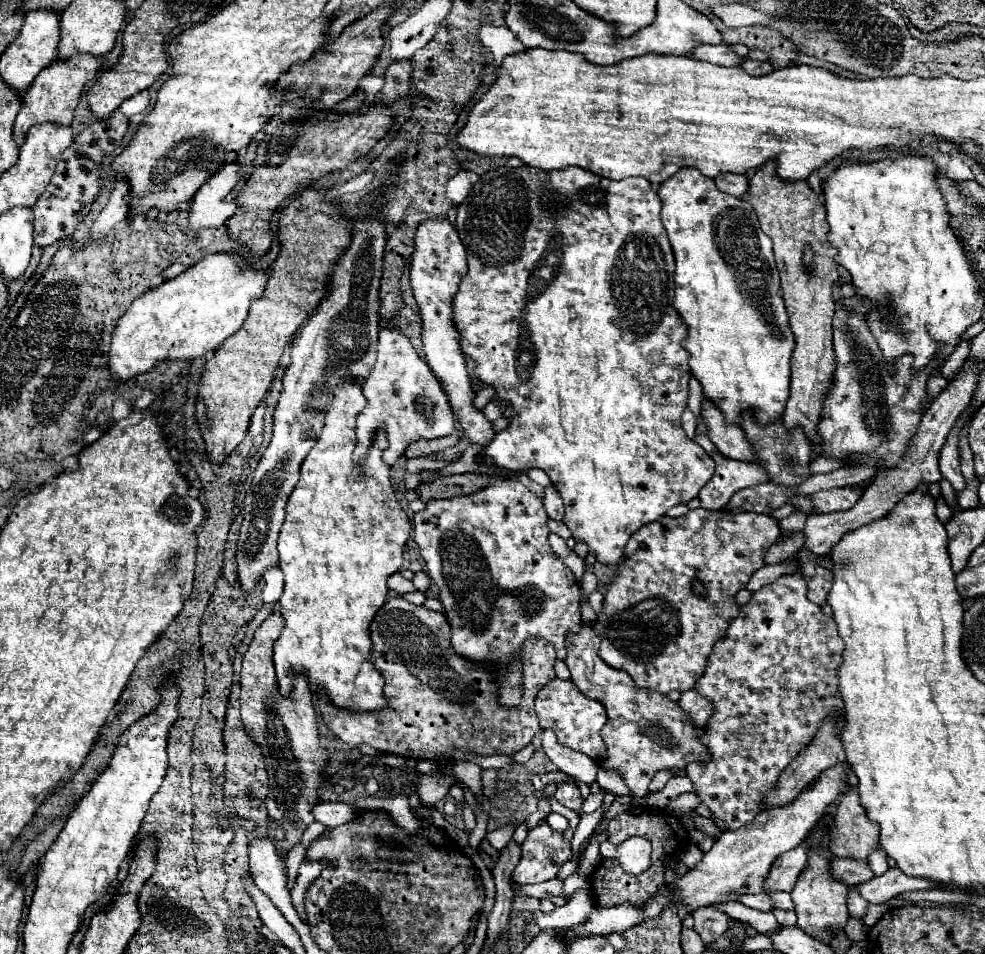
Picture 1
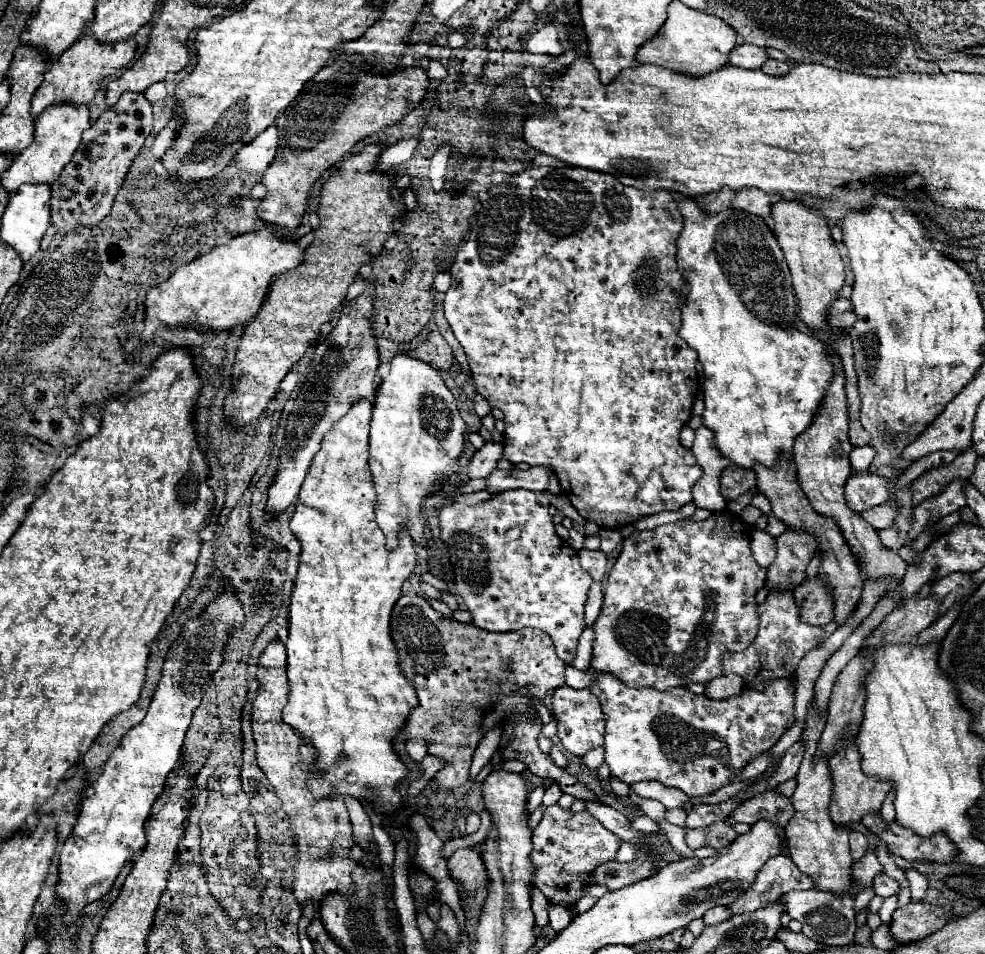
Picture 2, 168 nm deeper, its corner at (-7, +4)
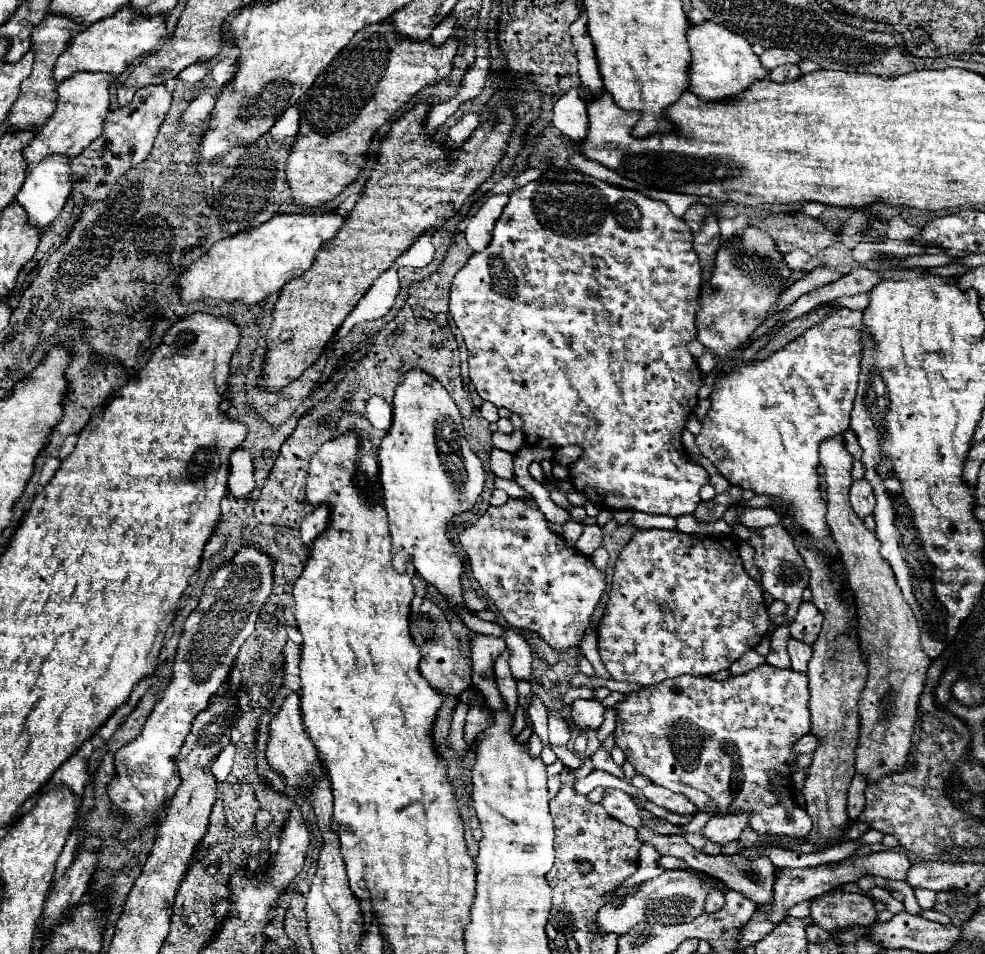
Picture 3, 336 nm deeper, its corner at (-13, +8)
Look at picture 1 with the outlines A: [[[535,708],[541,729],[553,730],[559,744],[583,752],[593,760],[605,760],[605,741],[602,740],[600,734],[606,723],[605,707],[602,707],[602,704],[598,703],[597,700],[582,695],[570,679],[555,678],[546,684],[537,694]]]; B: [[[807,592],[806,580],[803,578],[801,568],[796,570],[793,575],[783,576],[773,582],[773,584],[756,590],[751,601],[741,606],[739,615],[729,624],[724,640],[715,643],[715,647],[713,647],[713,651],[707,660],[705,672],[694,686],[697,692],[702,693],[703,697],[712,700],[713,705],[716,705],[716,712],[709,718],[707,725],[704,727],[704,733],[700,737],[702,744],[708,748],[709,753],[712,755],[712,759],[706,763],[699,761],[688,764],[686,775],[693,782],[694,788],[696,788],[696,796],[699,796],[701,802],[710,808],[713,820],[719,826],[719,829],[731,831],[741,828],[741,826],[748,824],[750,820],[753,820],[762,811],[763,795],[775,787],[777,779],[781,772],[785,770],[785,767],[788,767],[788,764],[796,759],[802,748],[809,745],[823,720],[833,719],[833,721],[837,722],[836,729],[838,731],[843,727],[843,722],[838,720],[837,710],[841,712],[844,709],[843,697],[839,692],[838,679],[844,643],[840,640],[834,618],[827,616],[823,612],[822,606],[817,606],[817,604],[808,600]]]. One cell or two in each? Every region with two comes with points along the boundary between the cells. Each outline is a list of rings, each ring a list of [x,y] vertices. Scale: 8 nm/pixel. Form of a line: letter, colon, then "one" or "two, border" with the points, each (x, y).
A: one
B: one

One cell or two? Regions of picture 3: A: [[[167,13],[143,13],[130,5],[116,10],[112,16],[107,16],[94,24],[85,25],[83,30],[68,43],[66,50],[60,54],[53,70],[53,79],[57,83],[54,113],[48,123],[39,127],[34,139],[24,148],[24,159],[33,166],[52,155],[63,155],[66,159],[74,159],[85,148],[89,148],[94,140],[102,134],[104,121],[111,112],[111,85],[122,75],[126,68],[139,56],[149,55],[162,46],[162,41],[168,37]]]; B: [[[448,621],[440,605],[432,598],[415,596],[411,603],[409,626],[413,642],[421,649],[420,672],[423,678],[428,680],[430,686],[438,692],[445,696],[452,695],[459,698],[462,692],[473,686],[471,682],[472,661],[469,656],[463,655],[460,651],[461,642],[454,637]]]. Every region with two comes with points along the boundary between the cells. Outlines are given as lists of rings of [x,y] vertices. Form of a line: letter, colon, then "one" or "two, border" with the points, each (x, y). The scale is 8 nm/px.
A: two, border (115, 78), (111, 74), (102, 71), (76, 71), (57, 83)
B: one

